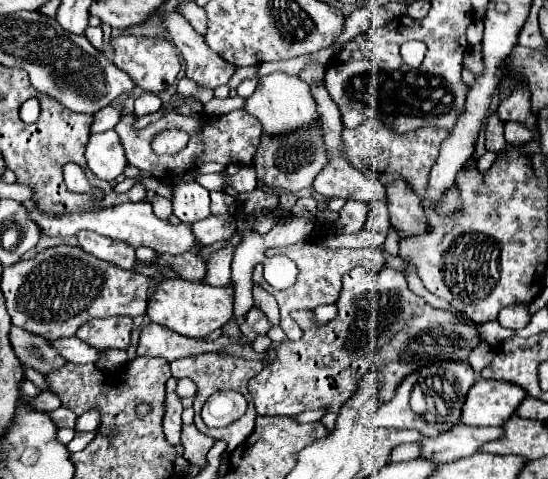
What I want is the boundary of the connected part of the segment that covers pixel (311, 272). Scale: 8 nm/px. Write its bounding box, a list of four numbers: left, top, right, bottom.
[253,239,385,341]

